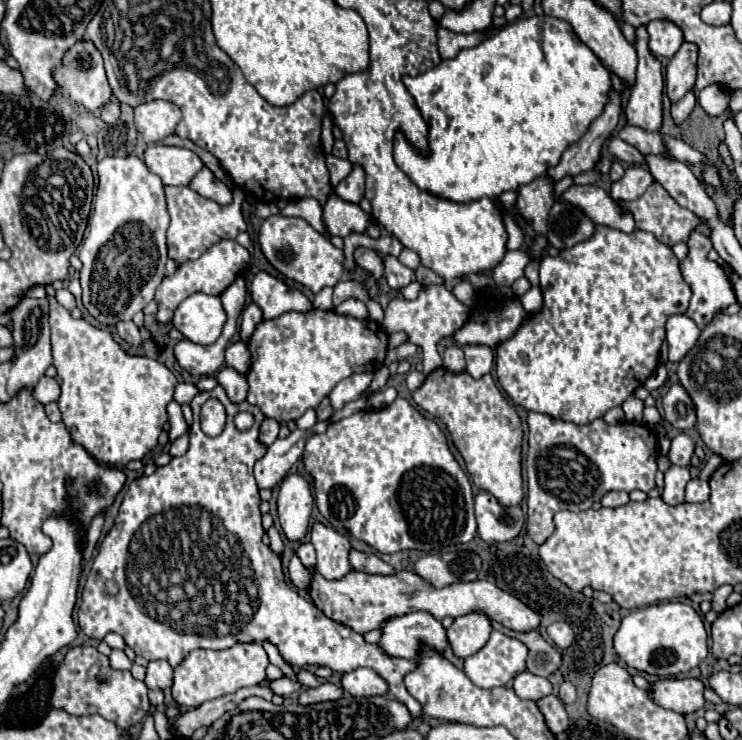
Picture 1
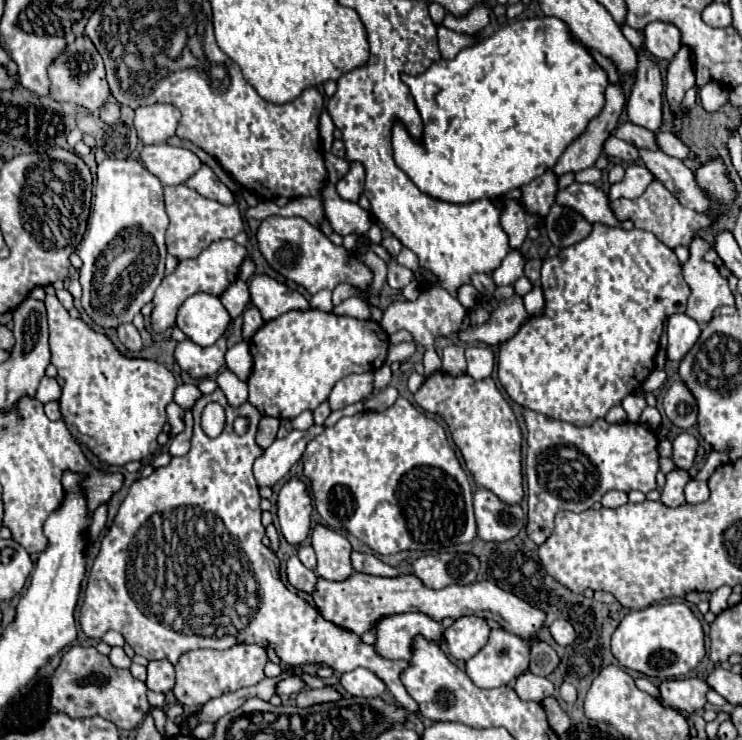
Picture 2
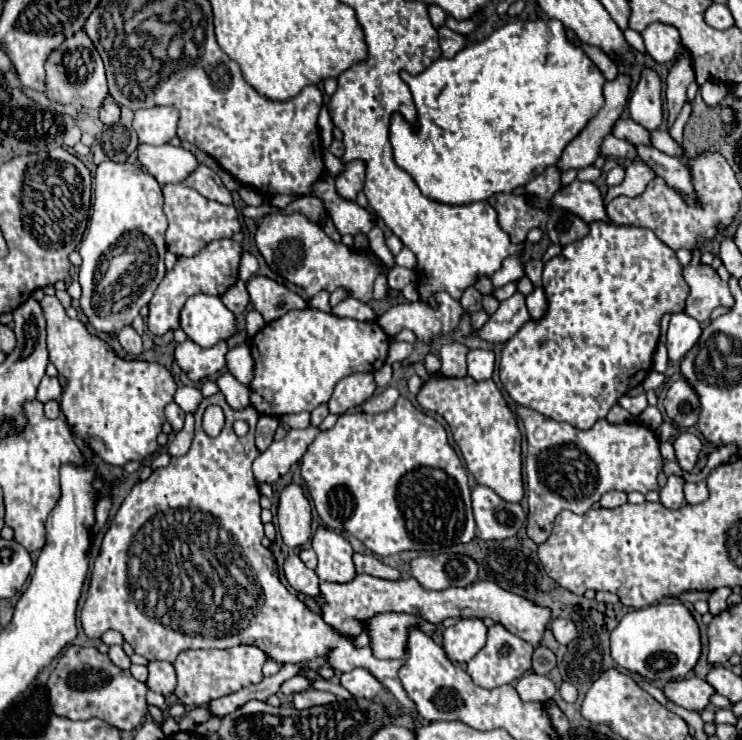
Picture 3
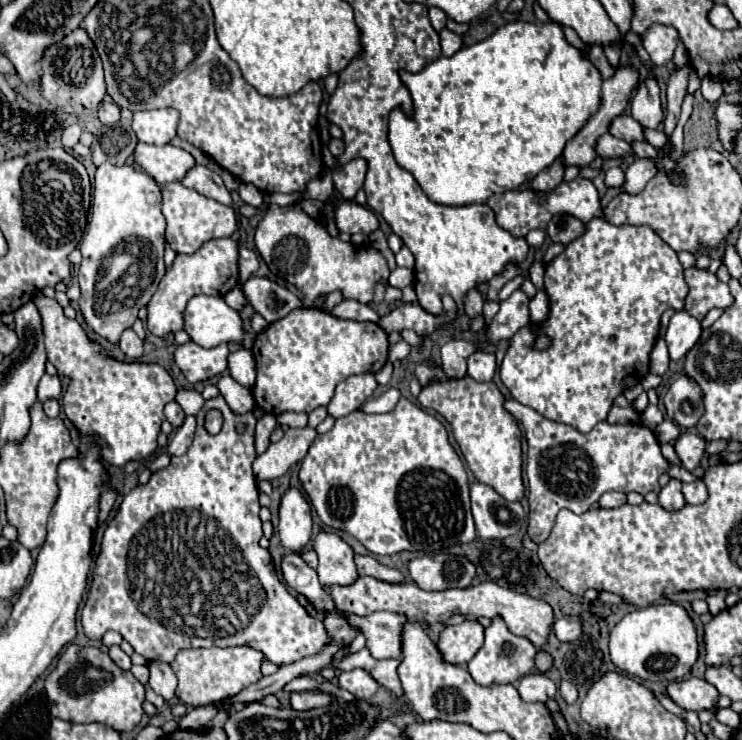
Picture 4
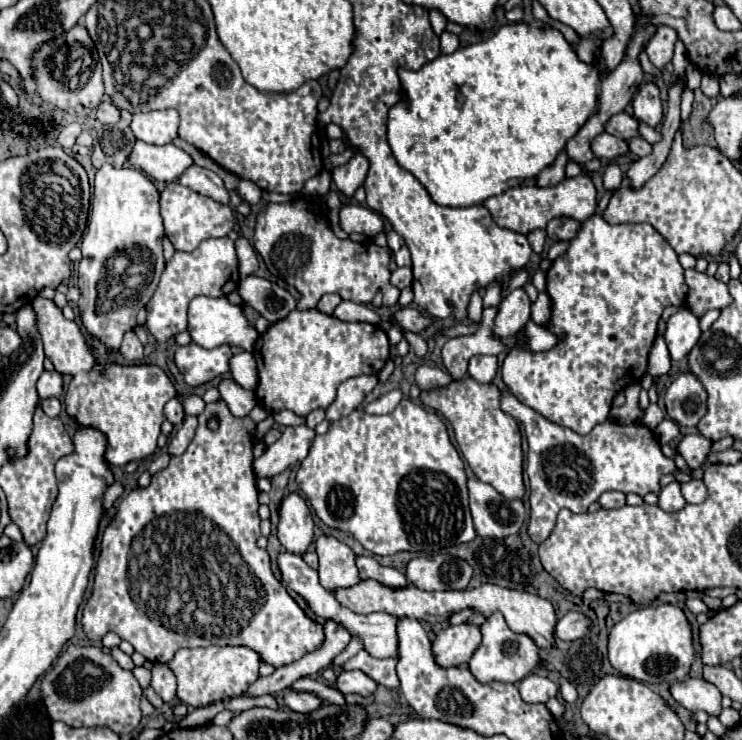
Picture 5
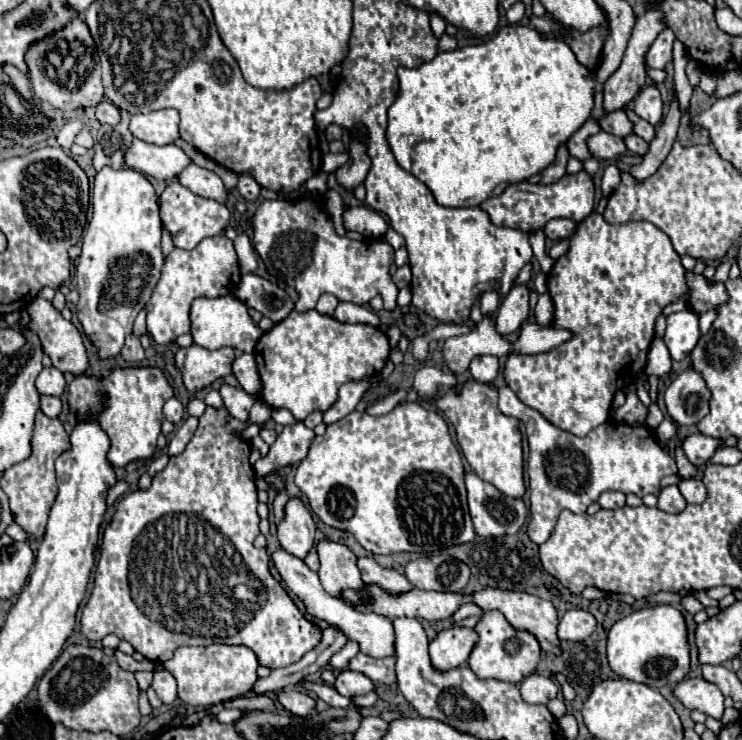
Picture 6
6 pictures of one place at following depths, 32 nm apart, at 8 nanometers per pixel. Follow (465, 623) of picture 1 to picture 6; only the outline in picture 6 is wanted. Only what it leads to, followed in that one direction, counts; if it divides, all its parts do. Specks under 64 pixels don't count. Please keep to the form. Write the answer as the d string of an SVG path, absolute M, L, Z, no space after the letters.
M446 628L438 632L438 636L430 642L430 658L434 668L450 670L464 664L476 646L476 630L474 628Z

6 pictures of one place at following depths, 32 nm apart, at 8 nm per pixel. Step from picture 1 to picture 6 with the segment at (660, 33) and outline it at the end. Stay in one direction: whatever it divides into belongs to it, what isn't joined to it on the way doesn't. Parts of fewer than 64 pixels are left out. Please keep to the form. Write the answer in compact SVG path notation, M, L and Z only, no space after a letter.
M664 28L664 32L660 32L656 36L656 40L652 42L648 54L646 54L646 62L652 68L664 68L670 60L672 60L672 44L674 44L676 36L670 28Z

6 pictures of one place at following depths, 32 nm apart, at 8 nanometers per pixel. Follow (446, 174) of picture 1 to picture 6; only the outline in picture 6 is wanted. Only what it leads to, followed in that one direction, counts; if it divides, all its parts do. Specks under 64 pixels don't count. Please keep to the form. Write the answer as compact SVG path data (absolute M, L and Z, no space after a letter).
M508 24L500 28L488 42L456 48L452 52L440 52L432 62L426 62L420 68L414 70L398 68L398 78L400 78L400 92L396 102L388 110L386 140L398 164L406 172L420 178L434 194L440 206L478 206L480 202L504 192L508 184L518 184L520 180L528 180L534 174L540 174L548 164L552 164L556 156L556 148L560 148L560 144L566 144L566 140L590 118L594 108L594 92L596 92L596 72L584 68L584 64L576 60L574 52L568 48L568 44L562 38L542 36L540 32L536 32L536 28L520 26L520 24Z

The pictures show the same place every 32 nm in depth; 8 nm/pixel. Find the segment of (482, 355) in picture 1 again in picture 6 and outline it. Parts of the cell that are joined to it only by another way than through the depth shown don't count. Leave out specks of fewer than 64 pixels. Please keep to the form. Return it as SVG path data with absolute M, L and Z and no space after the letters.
M476 356L470 362L472 378L478 382L492 382L498 374L498 358L496 356Z

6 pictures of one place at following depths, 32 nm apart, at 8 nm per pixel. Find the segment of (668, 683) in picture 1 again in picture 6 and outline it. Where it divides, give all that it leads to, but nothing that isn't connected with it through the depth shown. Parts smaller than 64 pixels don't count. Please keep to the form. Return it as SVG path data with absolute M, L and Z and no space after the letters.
M688 678L674 686L674 696L688 708L688 710L700 710L716 720L720 720L724 712L724 696L722 692L706 682L704 678Z

